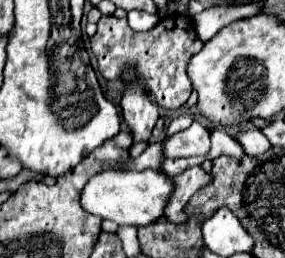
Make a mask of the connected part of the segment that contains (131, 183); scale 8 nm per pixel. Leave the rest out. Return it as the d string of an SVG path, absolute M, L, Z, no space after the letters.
M106 170L96 174L82 190L82 206L100 218L112 220L116 224L132 226L150 226L164 218L164 208L174 192L174 180L158 170L126 172L126 170Z

